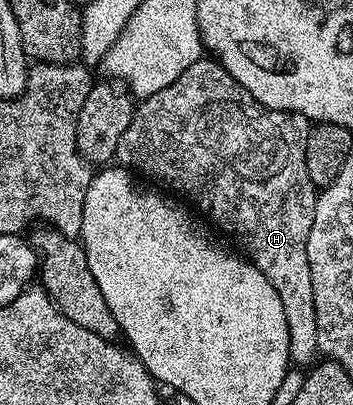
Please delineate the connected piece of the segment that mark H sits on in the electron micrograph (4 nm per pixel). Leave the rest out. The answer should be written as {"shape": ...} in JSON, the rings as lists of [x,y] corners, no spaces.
{"shape":[[[201,58],[193,62],[177,82],[138,101],[133,118],[125,134],[121,134],[121,142],[115,151],[115,160],[122,167],[164,184],[168,193],[184,196],[205,215],[211,216],[212,222],[225,235],[232,236],[244,248],[246,259],[255,264],[265,278],[269,278],[273,290],[277,290],[277,298],[281,298],[285,326],[289,326],[289,354],[295,366],[310,365],[319,352],[317,306],[313,306],[313,274],[309,274],[307,253],[317,199],[317,189],[305,166],[305,146],[312,127],[312,121],[301,114],[273,110],[259,104],[249,90],[242,88],[233,74],[229,74],[229,70],[219,65],[218,60]]]}

